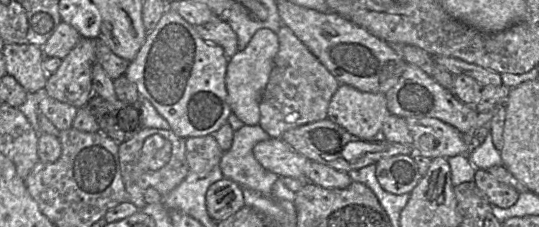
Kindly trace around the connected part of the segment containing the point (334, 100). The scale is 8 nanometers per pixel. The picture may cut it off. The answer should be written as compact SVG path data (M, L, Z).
M341 84L330 100L327 118L347 130L350 134L365 140L372 140L380 131L386 117L391 114L387 108L385 93L362 92L350 85Z

